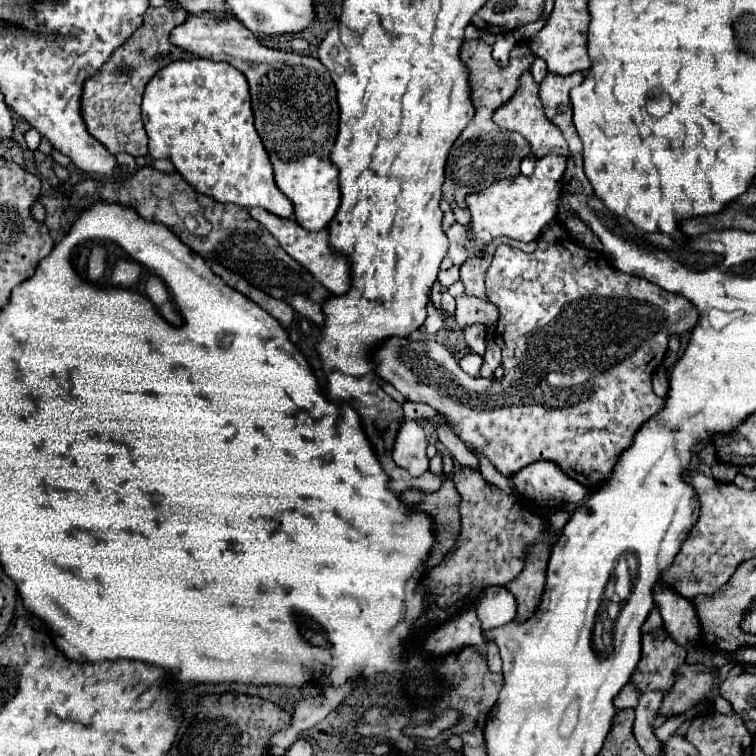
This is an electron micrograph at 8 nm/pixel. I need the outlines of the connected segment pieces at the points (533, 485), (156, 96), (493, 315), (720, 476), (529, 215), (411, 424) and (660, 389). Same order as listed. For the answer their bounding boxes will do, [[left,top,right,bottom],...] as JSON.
[[512,462,588,504],[142,58,294,218],[456,296,498,330],[710,462,738,482],[446,153,566,266],[392,420,428,478],[652,370,668,398]]

